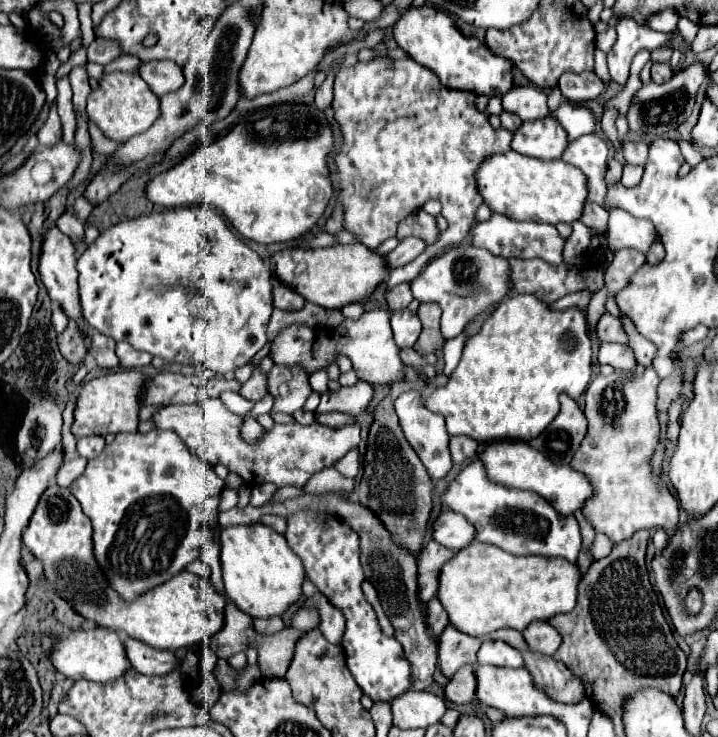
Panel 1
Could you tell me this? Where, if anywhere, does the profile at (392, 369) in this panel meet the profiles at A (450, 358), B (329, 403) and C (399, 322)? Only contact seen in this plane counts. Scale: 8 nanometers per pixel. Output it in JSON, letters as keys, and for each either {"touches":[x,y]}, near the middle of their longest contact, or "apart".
{"A":"apart","B":{"touches":[366,381]},"C":{"touches":[392,333]}}

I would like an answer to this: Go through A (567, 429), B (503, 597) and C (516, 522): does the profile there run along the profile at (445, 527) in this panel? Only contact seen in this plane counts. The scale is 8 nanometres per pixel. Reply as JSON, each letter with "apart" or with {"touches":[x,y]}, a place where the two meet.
{"A":"apart","B":{"touches":[464,546]},"C":{"touches":[465,518]}}

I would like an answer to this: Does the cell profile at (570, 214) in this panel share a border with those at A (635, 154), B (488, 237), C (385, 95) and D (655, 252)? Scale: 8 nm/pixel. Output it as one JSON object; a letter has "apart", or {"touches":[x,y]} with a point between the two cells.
{"A":"apart","B":{"touches":[523,220]},"C":{"touches":[477,171]},"D":"apart"}

